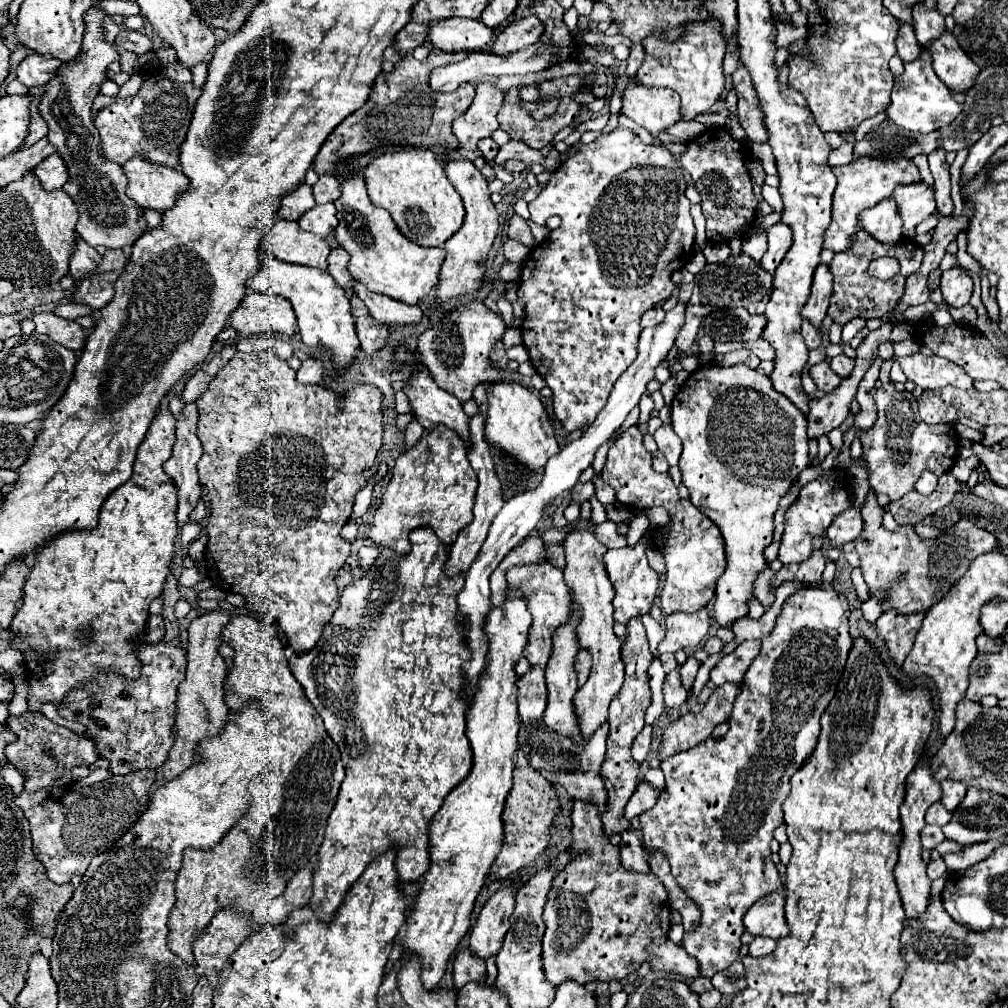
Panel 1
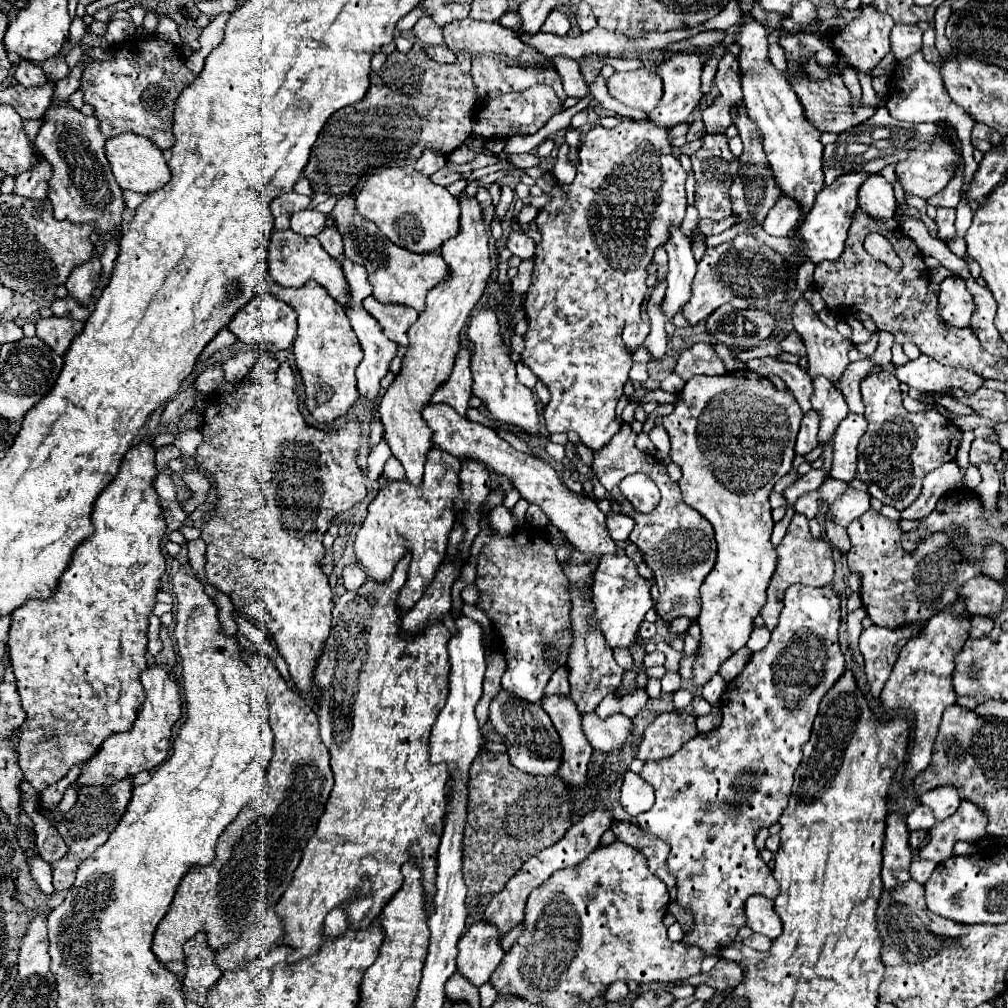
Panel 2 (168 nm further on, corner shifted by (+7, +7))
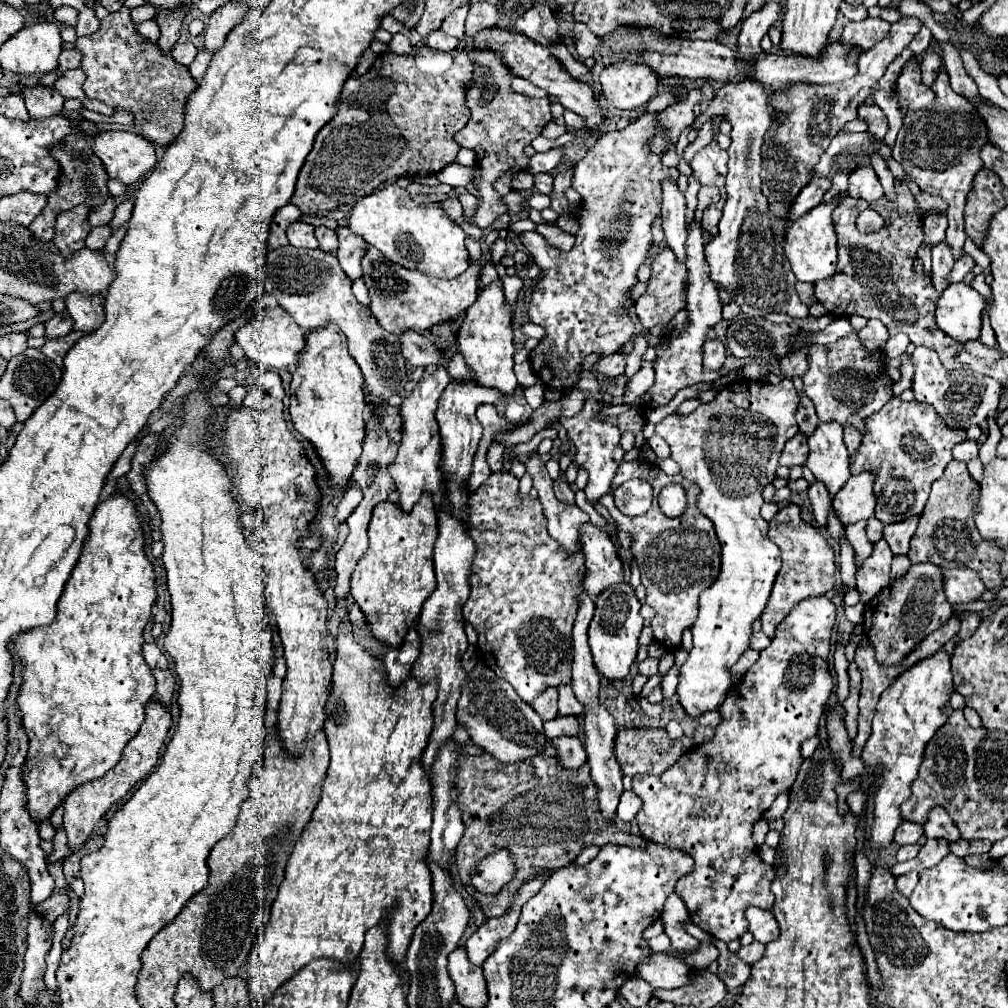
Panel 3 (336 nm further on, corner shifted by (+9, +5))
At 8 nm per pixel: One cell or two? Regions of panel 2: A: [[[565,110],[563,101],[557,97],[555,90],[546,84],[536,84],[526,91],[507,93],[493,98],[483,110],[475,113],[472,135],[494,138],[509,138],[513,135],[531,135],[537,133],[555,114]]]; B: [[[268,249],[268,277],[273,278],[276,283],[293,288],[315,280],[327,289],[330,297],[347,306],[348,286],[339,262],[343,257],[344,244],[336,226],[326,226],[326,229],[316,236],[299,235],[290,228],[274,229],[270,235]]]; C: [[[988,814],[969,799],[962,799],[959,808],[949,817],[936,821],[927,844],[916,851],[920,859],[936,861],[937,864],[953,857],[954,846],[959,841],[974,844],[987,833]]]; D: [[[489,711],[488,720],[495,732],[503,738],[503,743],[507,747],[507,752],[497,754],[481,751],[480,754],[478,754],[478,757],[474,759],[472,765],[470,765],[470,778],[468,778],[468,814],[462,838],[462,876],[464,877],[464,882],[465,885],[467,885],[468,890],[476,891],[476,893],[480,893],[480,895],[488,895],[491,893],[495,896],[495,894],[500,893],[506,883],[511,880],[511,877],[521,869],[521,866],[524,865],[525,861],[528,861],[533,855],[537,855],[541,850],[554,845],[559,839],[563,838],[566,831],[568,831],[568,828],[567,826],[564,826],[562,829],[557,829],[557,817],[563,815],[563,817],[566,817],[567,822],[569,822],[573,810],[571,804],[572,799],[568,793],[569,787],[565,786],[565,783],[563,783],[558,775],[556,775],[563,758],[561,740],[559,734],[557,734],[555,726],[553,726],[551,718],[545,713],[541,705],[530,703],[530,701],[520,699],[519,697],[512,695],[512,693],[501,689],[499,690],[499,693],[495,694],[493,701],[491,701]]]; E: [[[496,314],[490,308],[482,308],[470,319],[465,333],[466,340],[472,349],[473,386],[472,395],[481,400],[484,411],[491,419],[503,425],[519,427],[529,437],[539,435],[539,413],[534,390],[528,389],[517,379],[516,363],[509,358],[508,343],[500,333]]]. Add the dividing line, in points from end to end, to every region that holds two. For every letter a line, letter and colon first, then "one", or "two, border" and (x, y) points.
A: one
B: two, border (316, 236), (322, 248), (338, 261)
C: one
D: two, border (507, 752), (509, 759), (525, 772), (533, 775), (555, 775)
E: one

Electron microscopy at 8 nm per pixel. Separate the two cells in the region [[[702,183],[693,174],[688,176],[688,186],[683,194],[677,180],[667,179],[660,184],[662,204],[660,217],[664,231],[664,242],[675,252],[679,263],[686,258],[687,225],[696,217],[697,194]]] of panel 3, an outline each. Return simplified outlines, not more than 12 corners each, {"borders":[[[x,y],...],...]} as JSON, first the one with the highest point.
{"borders":[[[693,174],[688,176],[685,196],[685,221],[690,223],[697,212],[697,194],[702,183]],[[677,180],[662,181],[664,242],[684,264],[685,196]]]}

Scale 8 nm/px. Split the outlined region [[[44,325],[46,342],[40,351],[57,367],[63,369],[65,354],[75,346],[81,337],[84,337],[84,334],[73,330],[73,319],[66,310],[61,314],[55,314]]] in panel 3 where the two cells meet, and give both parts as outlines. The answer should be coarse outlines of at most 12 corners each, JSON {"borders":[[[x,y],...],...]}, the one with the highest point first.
{"borders":[[[66,310],[45,325],[45,340],[58,339],[73,330]],[[84,334],[46,340],[40,351],[63,369],[65,354]]]}

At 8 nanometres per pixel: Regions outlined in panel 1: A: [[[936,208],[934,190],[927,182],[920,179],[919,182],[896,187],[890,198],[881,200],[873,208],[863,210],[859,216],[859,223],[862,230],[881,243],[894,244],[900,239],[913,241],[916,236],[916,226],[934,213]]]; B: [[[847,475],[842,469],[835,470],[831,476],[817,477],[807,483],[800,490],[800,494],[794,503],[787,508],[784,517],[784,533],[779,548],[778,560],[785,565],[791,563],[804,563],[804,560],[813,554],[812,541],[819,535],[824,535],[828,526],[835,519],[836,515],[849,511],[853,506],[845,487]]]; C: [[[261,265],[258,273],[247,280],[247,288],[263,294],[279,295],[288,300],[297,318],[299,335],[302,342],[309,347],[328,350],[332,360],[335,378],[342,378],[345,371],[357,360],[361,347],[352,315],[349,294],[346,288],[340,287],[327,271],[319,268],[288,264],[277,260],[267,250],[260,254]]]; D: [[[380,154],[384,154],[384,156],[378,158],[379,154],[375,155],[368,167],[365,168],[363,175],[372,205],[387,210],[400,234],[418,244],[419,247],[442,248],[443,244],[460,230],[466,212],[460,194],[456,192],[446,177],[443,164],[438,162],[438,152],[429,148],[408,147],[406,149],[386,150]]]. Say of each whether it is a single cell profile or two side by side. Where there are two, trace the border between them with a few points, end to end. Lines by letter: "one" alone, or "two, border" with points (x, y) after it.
A: two, border (891, 196), (895, 201), (902, 223), (901, 233), (903, 238)
B: one
C: one
D: one

